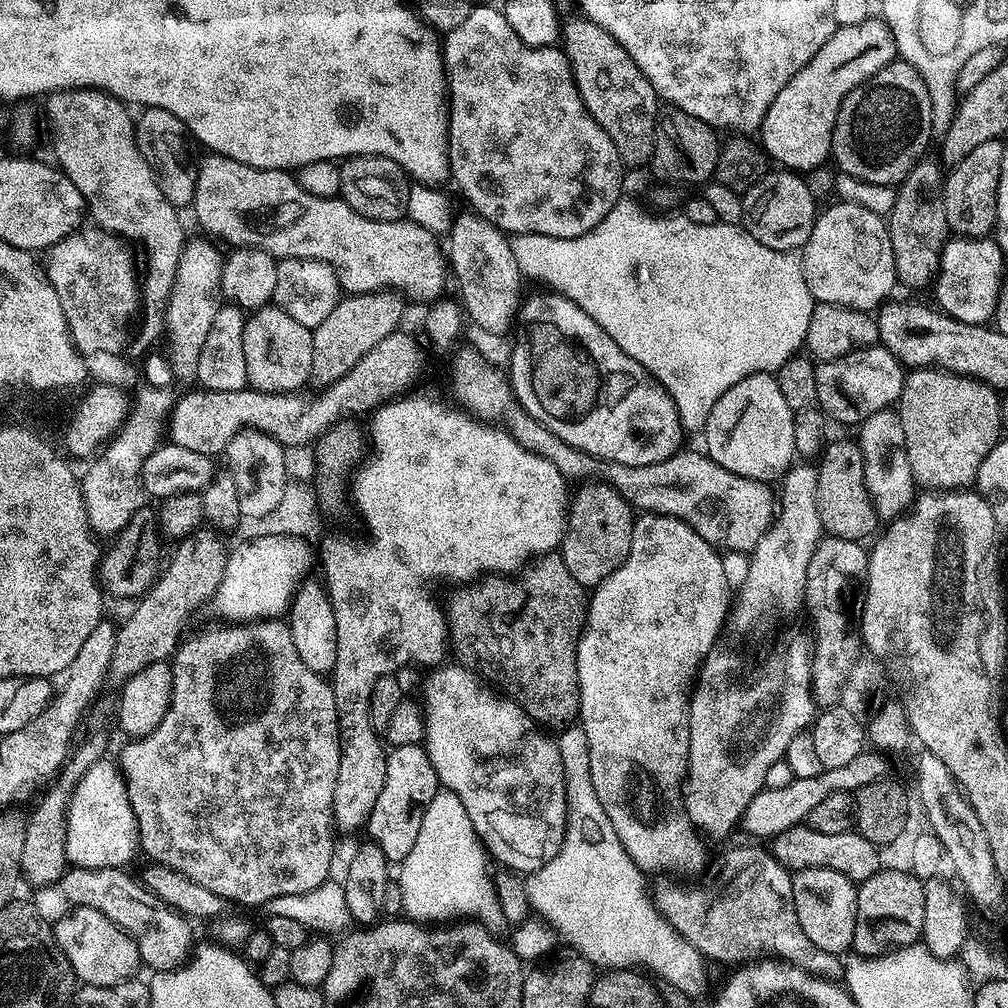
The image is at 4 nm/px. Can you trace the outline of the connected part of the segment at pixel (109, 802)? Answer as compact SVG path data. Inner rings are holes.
M105 758L94 762L76 783L68 799L64 821L64 854L69 865L77 868L124 868L138 852L140 831L130 806L124 775Z

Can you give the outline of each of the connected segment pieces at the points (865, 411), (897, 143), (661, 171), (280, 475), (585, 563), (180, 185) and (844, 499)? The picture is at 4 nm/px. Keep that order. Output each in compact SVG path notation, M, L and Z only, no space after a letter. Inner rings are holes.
M873 346L870 348L855 348L850 354L839 356L836 360L826 360L815 365L817 398L816 404L825 417L837 420L840 424L853 424L859 426L870 414L876 414L883 410L888 410L899 401L906 375L905 365L900 363L900 359L883 346Z
M901 58L892 61L878 74L859 84L842 102L838 110L838 118L832 131L831 159L836 159L837 169L854 178L864 179L870 183L899 185L913 166L920 163L928 143L933 143L932 119L930 118L930 94L926 90L926 82L920 77L914 65Z
M671 106L661 107L656 118L656 151L650 161L650 168L656 171L656 176L660 179L657 181L697 186L711 181L716 174L722 143L721 137L716 136L719 136L717 129L686 114L686 110Z
M253 428L239 429L227 442L224 449L228 464L226 470L235 484L241 516L262 517L278 506L284 488L284 470L288 463L284 455L286 450L283 445L272 436Z
M584 482L575 489L568 509L568 527L564 530L564 538L558 554L566 562L566 570L574 574L574 578L586 590L595 589L622 562L626 562L626 554L630 554L632 541L632 525L634 509L624 503L622 494L608 484ZM600 504L600 508L596 508Z
M144 108L141 116L135 117L136 145L142 150L142 158L150 166L150 170L156 179L158 190L178 210L184 210L191 205L196 189L197 161L192 161L192 152L188 149L190 145L190 133L186 125L170 110L158 110L157 108Z
M855 439L836 440L833 444L831 441L825 447L820 462L816 468L818 478L816 505L821 529L830 536L867 541L867 536L872 531L873 533L877 531L878 517L866 490L864 459L859 443Z

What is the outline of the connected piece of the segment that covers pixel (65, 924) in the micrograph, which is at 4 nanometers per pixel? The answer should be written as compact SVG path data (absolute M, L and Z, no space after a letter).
M73 907L71 911L69 916L55 921L54 931L58 946L62 954L66 954L72 972L81 985L114 986L123 980L133 979L139 973L136 971L141 971L138 946L130 934L110 922L106 914L98 914L98 910Z

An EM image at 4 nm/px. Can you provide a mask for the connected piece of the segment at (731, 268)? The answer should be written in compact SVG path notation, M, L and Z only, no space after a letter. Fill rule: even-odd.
M622 198L616 203L614 210L610 210L610 214L606 214L606 218L602 218L602 222L594 226L594 230L578 238L550 238L546 234L513 235L511 241L514 262L518 262L521 277L528 279L529 276L530 279L545 284L548 287L545 289L551 290L557 296L564 296L567 300L573 300L582 310L586 310L586 314L590 314L590 318L594 318L594 322L598 322L598 326L602 326L602 330L606 330L606 334L610 334L610 338L614 338L614 342L618 342L618 346L622 346L622 350L626 350L626 354L630 354L634 362L644 367L668 391L670 398L674 398L674 406L678 410L680 425L683 426L685 433L700 434L706 426L710 410L726 390L730 390L732 386L750 375L759 372L777 373L787 360L801 351L799 348L805 347L810 318L817 302L813 300L810 289L806 286L801 257L796 252L770 250L770 246L762 246L762 242L758 242L758 238L751 236L740 224L717 222L710 226L694 226L694 222L690 222L690 218L682 214L656 215L660 216L650 216L634 201Z

